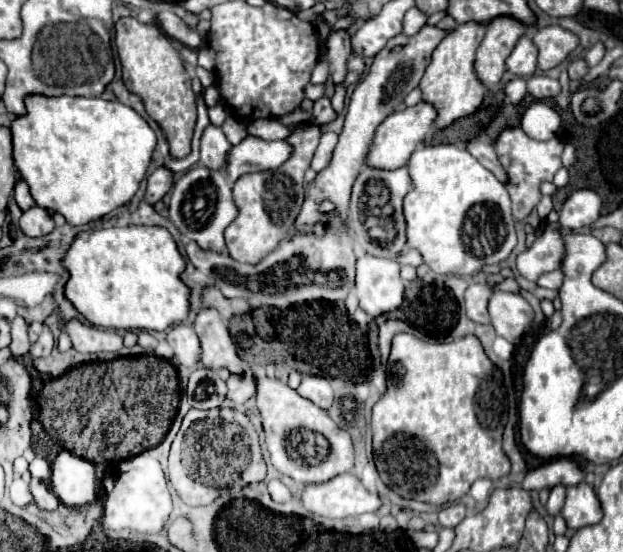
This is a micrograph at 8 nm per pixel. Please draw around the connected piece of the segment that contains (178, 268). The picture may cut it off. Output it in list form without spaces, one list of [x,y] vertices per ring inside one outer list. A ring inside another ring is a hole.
[[[113,226],[113,228],[93,230],[89,236],[77,236],[63,264],[71,274],[65,286],[65,294],[93,326],[111,328],[111,330],[161,332],[173,324],[183,322],[189,314],[191,288],[179,278],[185,272],[187,262],[181,256],[177,242],[169,234],[169,230],[161,226],[129,226],[129,228]]]

